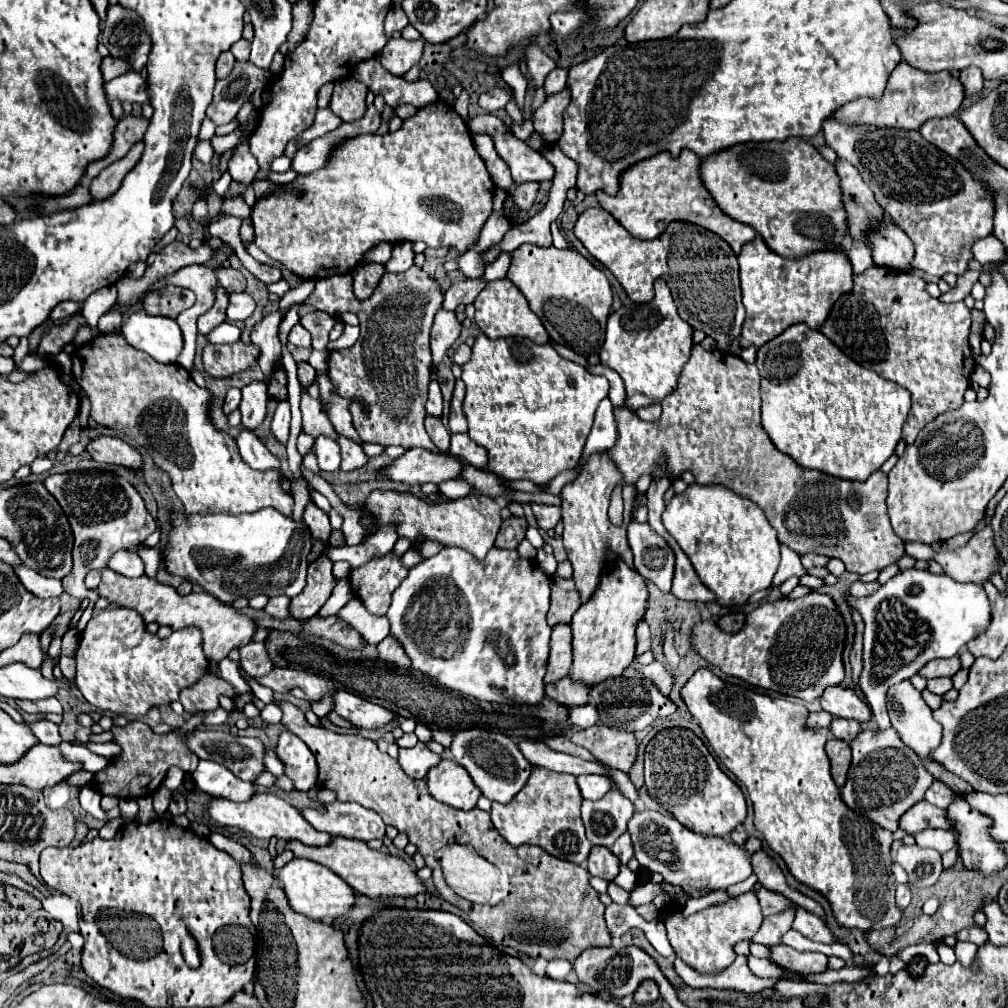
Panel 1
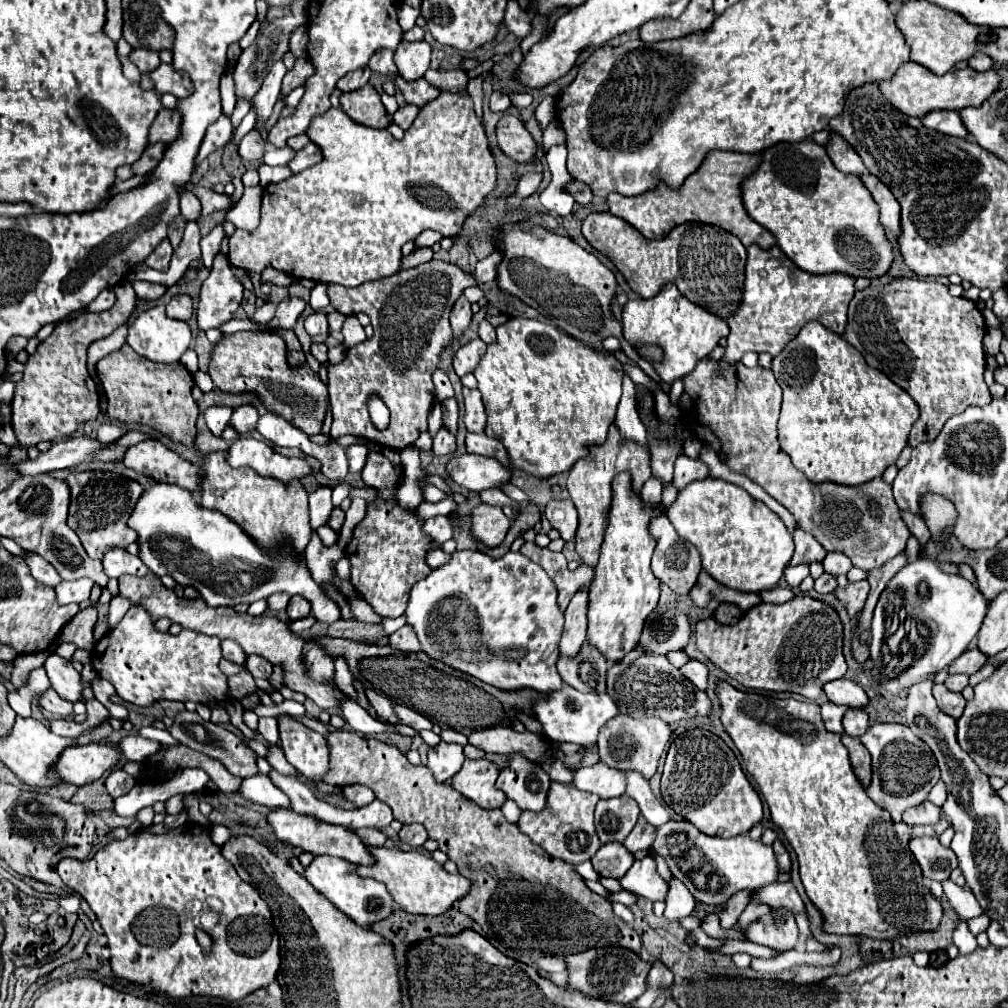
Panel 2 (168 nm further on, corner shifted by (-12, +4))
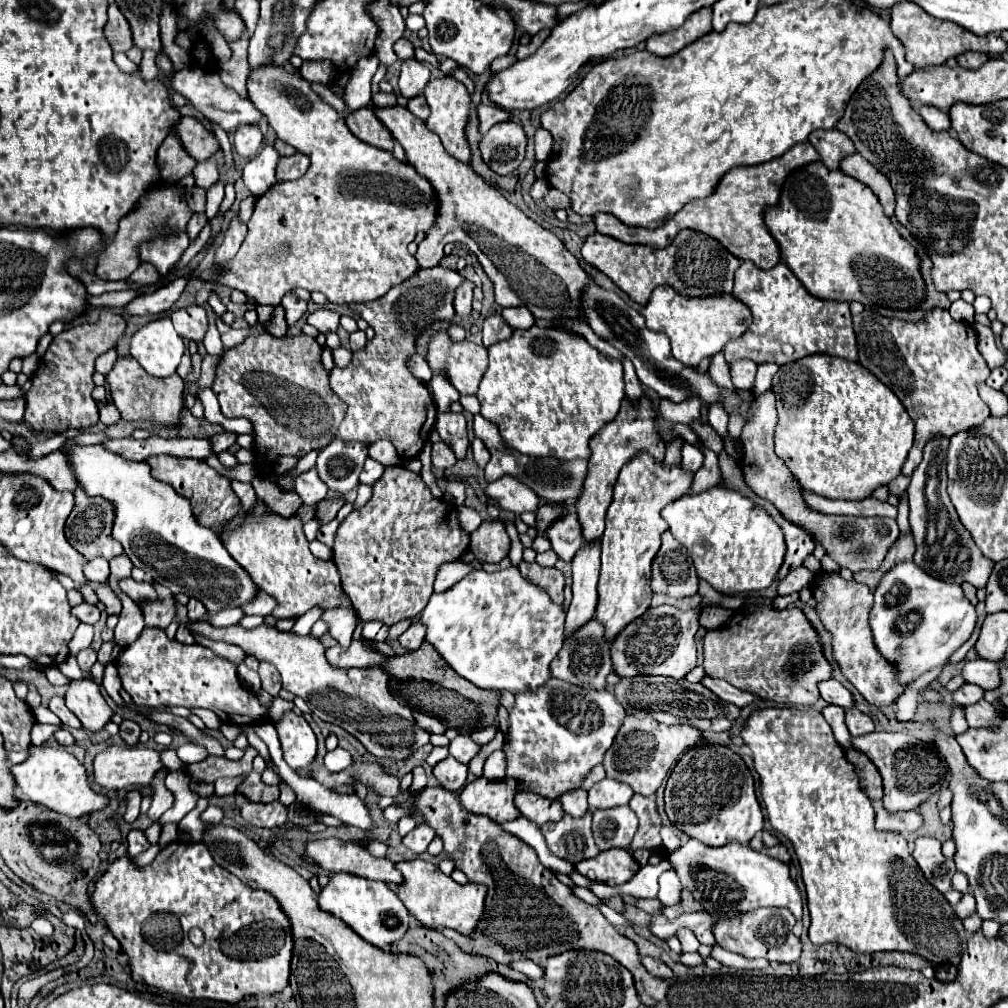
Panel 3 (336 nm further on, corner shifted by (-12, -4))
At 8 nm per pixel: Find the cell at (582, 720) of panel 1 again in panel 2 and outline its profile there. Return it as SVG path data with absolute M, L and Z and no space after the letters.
M563 685L559 691L549 693L547 699L541 699L533 705L537 721L543 725L547 739L551 741L571 741L577 745L589 745L597 741L599 729L613 719L619 711L607 693L581 693L569 685Z

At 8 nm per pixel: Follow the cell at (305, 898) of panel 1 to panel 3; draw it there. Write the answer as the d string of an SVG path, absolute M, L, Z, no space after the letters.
M337 873L331 877L329 885L323 887L319 895L319 907L331 913L333 917L341 919L361 939L365 939L367 943L373 943L375 947L383 951L391 951L391 945L405 935L409 921L411 921L405 905L387 887L387 883L369 881L363 877L349 875L349 873Z

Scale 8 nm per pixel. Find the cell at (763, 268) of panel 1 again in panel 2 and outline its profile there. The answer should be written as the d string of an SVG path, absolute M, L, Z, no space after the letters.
M751 245L747 249L749 259L745 267L745 287L743 287L743 301L741 309L737 311L737 319L729 319L729 337L727 337L727 347L725 347L725 363L739 361L743 353L747 351L767 351L773 357L781 353L787 341L791 341L799 329L807 321L819 321L833 333L843 333L847 325L847 305L853 299L855 293L855 279L847 273L825 273L825 275L813 275L803 269L799 269L777 245L771 249L761 249L759 245Z

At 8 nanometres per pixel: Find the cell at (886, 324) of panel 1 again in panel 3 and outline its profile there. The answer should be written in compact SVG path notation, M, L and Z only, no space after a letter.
M935 309L923 323L887 319L877 313L853 317L859 341L859 363L881 379L905 405L915 423L915 443L901 469L911 477L921 463L923 447L933 435L955 435L977 427L991 413L977 393L977 383L989 377L989 367L977 349L977 333L971 325L955 321L947 309Z

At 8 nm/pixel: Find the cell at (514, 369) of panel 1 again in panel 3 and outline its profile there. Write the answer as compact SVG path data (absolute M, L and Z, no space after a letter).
M541 327L515 329L511 339L491 345L487 351L489 367L479 383L477 399L481 403L481 415L499 427L503 443L529 457L557 457L561 461L589 459L591 437L615 419L625 397L623 365L613 357L601 355L583 337Z

